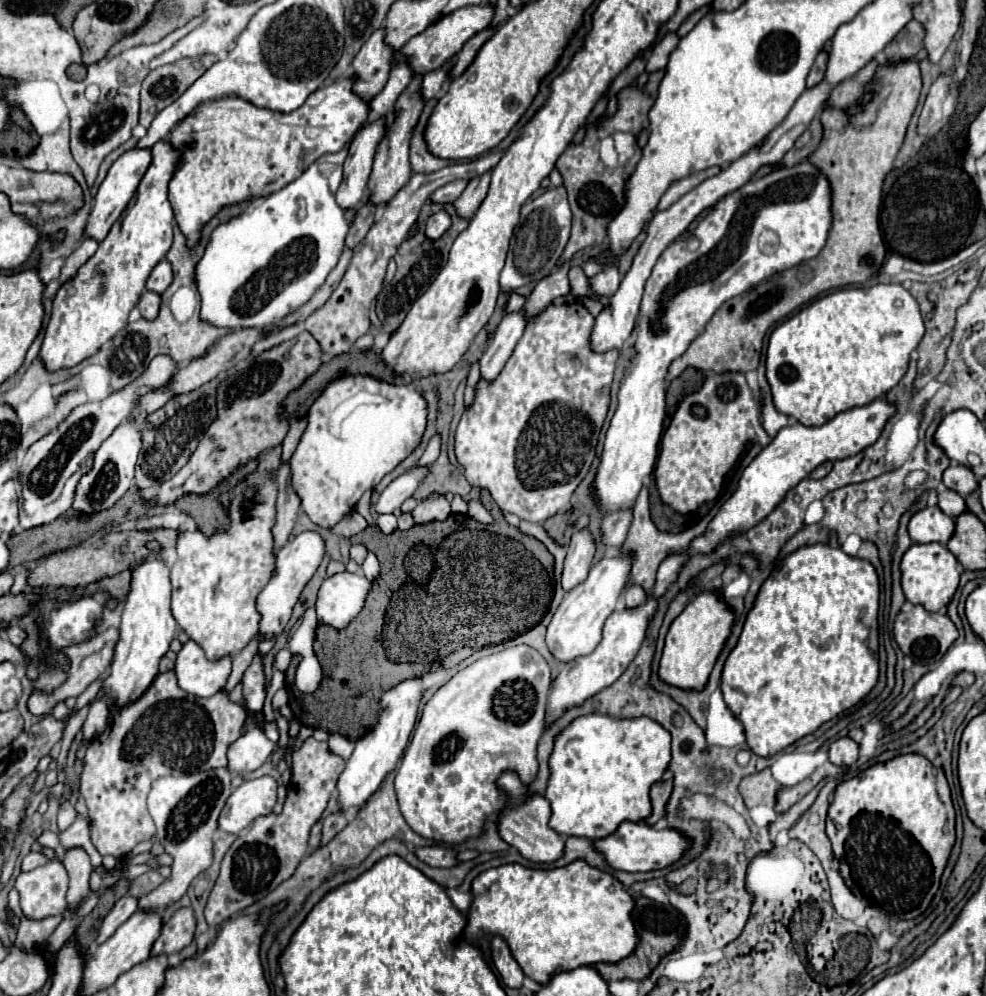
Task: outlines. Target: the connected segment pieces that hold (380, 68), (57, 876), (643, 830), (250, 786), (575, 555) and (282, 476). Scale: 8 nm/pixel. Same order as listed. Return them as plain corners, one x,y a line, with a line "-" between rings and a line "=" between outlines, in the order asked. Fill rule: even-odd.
379,28
363,44
351,64
355,68
353,92
361,96
361,100
369,102
375,94
379,94
379,90
383,90
391,70
391,60
393,50
383,42
383,28
=
43,848
43,854
51,858
51,862
19,874
15,882
15,888
21,894
21,910
31,920
43,920
67,910
67,872
51,848
=
623,822
619,830
603,840
595,840
595,850
605,854
609,866
615,870
625,870
625,872
651,872
651,870
663,870
683,858
685,852
691,848
691,840
683,836
675,828
663,828
657,830
645,822
=
271,776
255,778
243,782
227,798
221,816
219,830
227,834
239,834
245,830
257,816
265,816
273,810
277,800
277,780
=
587,530
575,532
571,536
571,544
569,544
565,564
563,564
563,574
561,574
561,588
565,592
573,590
587,578
593,554
595,554
595,542
591,534
=
281,464
279,472
277,472
277,520
273,526
273,550
277,552
289,538
293,524
299,516
299,496
291,490
291,472
289,472
289,464

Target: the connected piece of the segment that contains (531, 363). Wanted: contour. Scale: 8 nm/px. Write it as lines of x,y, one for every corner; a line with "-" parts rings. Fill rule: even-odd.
573,302
573,304
561,304
561,306
549,306
545,308
533,322
527,324
521,340
517,342
515,346
515,352
513,356
509,358
509,362
505,364
503,372
497,376
495,382
479,382
477,384
477,396
475,396
475,402
471,408
465,410
465,414
461,416
461,422
457,426
457,432
455,432
455,454
457,454
457,460
459,460
459,466
463,466
465,470
465,478
471,486
477,486
477,488
487,488
493,496
493,500
497,502
497,506
507,514
517,514
521,520
527,520
527,522
545,522
547,518
555,516
559,510
563,510
567,504
569,504
569,498
573,494
573,490
579,486
579,482
585,478
585,474
589,472
591,468
591,462
595,458
595,446
597,446
597,438
599,438
599,432
601,432
601,426
603,426
603,420
607,416
607,408
609,408
609,388
611,388
611,380
613,380
613,372
615,372
615,364
617,364
617,358
619,358
619,352
617,350
611,350
611,352
605,352
605,354
595,354
591,352
589,348
589,336
591,336
591,328
593,328
593,316
591,312
581,304
581,302
-
563,352
573,352
573,356
577,356
579,360
579,370
569,376
569,378
563,378
559,376
559,372
555,370
555,360
557,356
561,356

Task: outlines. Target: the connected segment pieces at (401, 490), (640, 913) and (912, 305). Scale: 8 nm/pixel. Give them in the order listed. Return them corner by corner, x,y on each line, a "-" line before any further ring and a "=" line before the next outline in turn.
411,468
409,472
405,472
403,476
395,478
379,496
377,504
375,504
375,510
379,514
387,514
387,512
395,512
419,486
419,482
425,478
427,474
427,468
=
639,892
635,894
635,910
633,910
633,918
635,918
635,928
639,934
639,946
635,950
635,954
627,956
623,962
617,964
595,964
597,972
605,978
605,980
645,980
659,964
659,960
663,956
667,956
669,952
677,950
681,946
681,942
687,938
687,922
685,916
673,908
673,906
665,906
659,902
653,902
645,896
641,896
=
875,284
871,288
845,288
823,296
783,324
779,324
767,346
767,380
775,408
795,416
805,426
821,426
841,412
865,406
889,392
905,376
911,352
919,346
925,324
917,300
901,284

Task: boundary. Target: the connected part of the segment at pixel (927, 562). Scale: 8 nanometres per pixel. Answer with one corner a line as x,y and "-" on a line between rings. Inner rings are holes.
937,542
913,544
901,560
901,586
903,586
905,598
911,604
921,604
925,610
931,610
931,612
939,612
951,602
951,598
959,588
959,576
961,576
961,566
957,558
951,554
947,546

